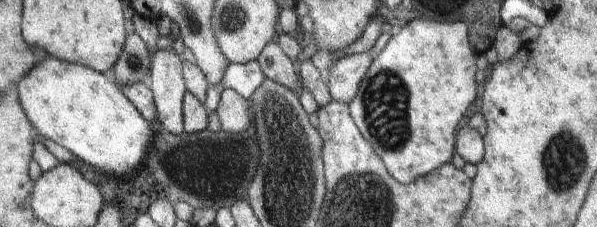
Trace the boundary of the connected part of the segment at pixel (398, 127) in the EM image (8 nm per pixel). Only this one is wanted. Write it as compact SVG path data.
M413 19L407 22L404 27L393 31L383 49L378 53L378 56L370 62L364 77L360 80L356 95L348 105L349 113L353 121L357 124L357 128L361 130L365 140L370 145L374 145L374 153L382 159L382 163L384 163L386 171L390 173L390 177L396 179L398 183L410 183L417 177L422 177L438 166L448 164L451 161L452 155L454 154L455 132L459 128L457 123L462 119L464 113L466 113L468 106L473 103L476 98L476 90L479 88L476 82L474 82L474 73L478 69L475 65L475 53L473 49L470 49L467 35L468 28L464 23L460 22L446 21L446 23L434 23L434 21L426 21L426 19Z

